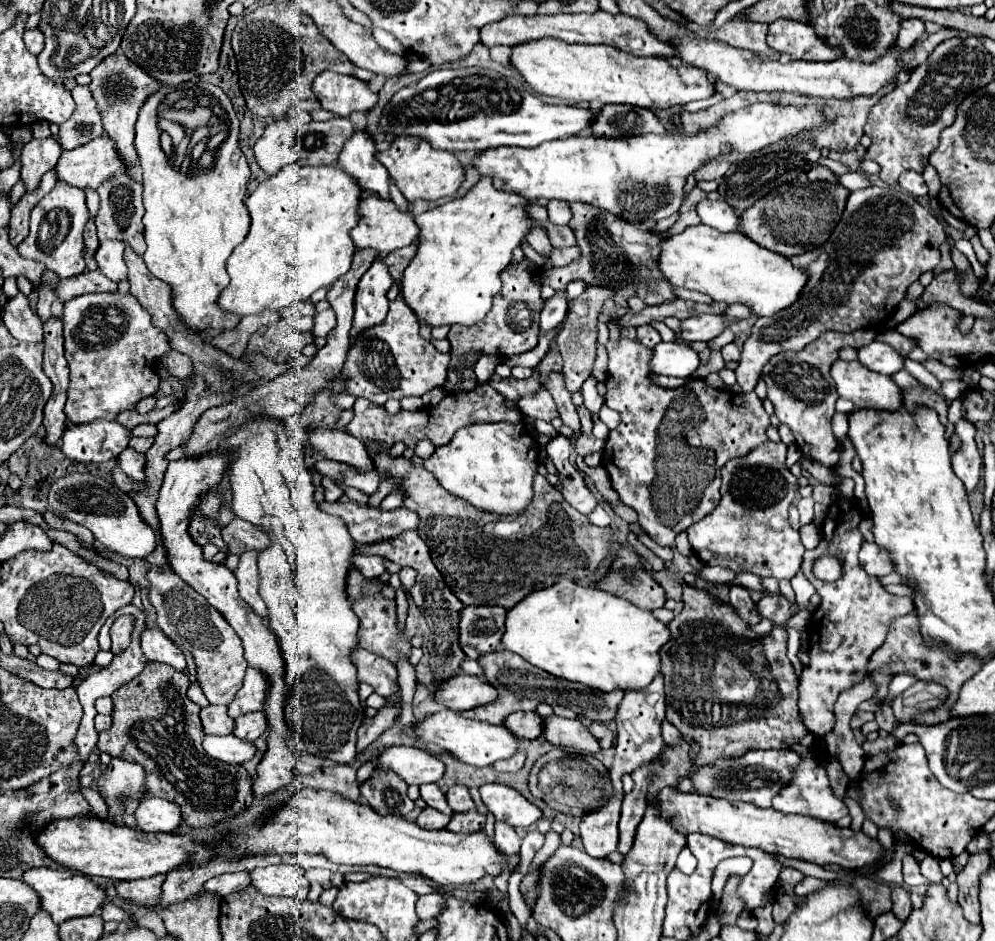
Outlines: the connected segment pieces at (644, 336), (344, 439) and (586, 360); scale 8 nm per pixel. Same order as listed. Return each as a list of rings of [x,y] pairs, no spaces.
[[[642,325],[642,327],[638,327],[636,329],[638,331],[638,341],[642,343],[642,345],[646,345],[646,347],[656,347],[662,339],[660,339],[660,333],[652,327],[652,325]]]
[[[318,425],[314,429],[308,429],[306,433],[310,433],[308,441],[312,443],[316,453],[320,453],[332,461],[346,463],[360,473],[376,471],[376,465],[374,465],[372,457],[368,455],[366,447],[362,445],[362,441],[354,439],[352,435],[346,435],[346,431],[324,429],[322,425]]]
[[[588,287],[582,295],[578,295],[576,299],[570,301],[570,307],[568,307],[568,315],[566,315],[566,321],[556,337],[556,345],[558,345],[558,351],[564,359],[564,369],[562,369],[562,375],[564,375],[564,383],[566,383],[566,389],[570,393],[576,393],[580,391],[582,383],[590,377],[590,371],[592,371],[592,365],[594,365],[594,357],[596,357],[596,335],[598,335],[598,329],[596,329],[596,321],[598,321],[598,311],[604,303],[604,299],[608,297],[614,297],[614,291],[602,291],[600,287]]]

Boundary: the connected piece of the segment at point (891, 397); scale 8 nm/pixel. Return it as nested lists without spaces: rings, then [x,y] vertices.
[[[838,359],[830,371],[838,395],[850,399],[858,409],[898,411],[902,407],[902,389],[888,375],[870,371],[860,361]]]

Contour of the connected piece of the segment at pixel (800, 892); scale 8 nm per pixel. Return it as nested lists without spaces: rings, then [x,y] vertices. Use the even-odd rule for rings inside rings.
[[[806,877],[804,881],[800,881],[800,883],[794,887],[794,895],[796,895],[796,897],[804,897],[804,895],[816,891],[818,887],[824,887],[824,885],[826,885],[826,881],[820,881],[820,879],[814,879],[814,877]]]

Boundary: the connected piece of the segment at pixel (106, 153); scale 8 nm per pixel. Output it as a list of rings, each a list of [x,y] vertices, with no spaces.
[[[100,135],[76,149],[62,151],[62,157],[56,165],[58,179],[64,179],[80,189],[96,189],[106,179],[126,171],[126,161],[120,157],[114,141],[108,135]]]

